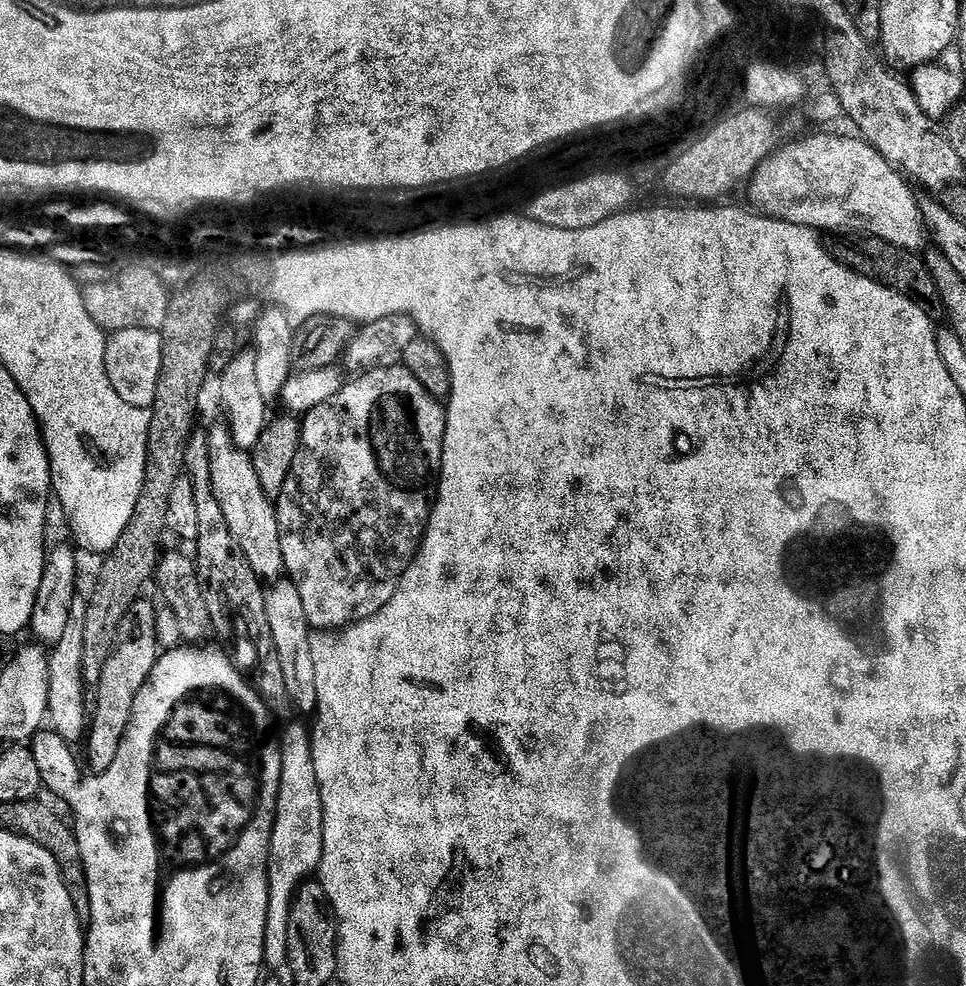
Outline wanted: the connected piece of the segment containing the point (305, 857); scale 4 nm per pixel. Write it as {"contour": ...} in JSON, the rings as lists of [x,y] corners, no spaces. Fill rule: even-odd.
{"contour":[[[292,720],[284,728],[282,743],[282,778],[278,786],[278,802],[274,830],[268,855],[268,913],[264,935],[264,963],[270,969],[283,969],[288,963],[290,942],[290,906],[300,885],[319,869],[322,862],[324,807],[318,790],[318,774],[314,774],[312,738],[307,723]]]}

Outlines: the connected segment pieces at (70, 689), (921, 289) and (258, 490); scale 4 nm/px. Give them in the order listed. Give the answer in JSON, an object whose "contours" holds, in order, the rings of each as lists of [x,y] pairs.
{"contours":[[[[76,596],[70,610],[70,617],[66,629],[58,642],[53,645],[48,659],[48,692],[47,706],[48,714],[46,717],[49,729],[58,734],[61,741],[65,743],[76,742],[83,739],[88,725],[88,706],[84,704],[84,692],[86,685],[82,674],[82,653],[83,653],[83,623],[86,622],[87,599]]],[[[840,234],[829,239],[826,247],[828,253],[832,255],[842,266],[854,270],[862,278],[870,278],[890,290],[894,290],[903,296],[909,296],[919,308],[925,312],[935,313],[935,308],[940,304],[938,286],[930,274],[927,263],[920,260],[915,251],[907,248],[899,248],[885,240],[879,240],[873,236],[858,236],[855,234]]],[[[224,426],[208,432],[208,446],[214,498],[218,498],[218,506],[222,506],[222,514],[226,518],[226,526],[230,526],[234,542],[242,546],[246,562],[250,562],[250,566],[261,581],[278,580],[284,572],[284,559],[276,506],[263,492],[251,455],[235,444],[231,432]]]]}

